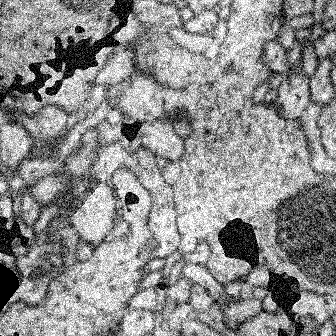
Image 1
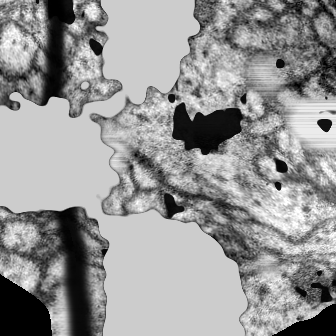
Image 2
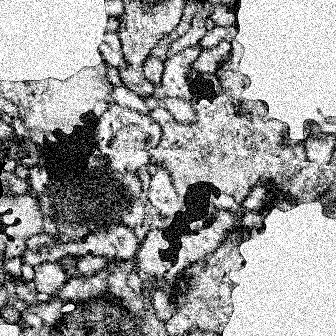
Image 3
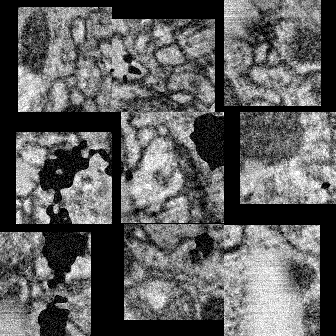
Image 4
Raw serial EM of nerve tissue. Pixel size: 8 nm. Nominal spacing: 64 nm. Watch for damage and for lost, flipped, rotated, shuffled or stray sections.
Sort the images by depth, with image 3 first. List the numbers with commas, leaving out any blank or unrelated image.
3, 1, 2, 4

